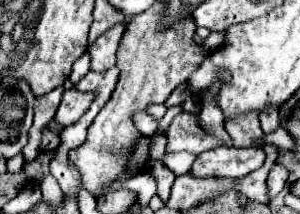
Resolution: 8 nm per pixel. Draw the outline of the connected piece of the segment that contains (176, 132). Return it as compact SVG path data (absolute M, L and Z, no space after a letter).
M181 112L173 118L169 126L169 150L171 152L191 152L191 154L201 154L211 148L223 146L221 140L217 140L213 134L201 128L199 116L193 112Z

